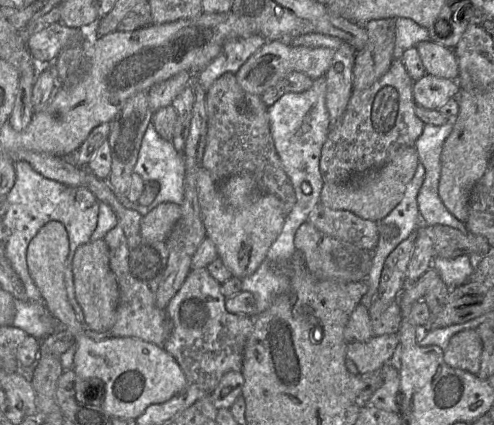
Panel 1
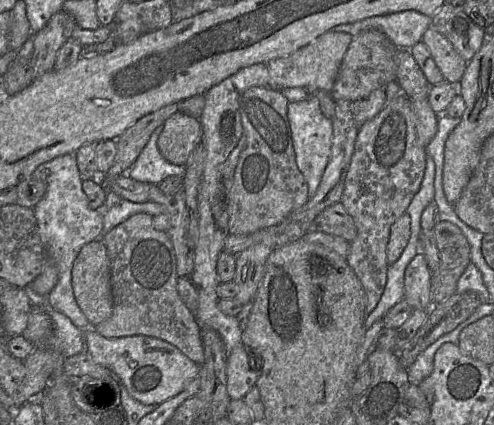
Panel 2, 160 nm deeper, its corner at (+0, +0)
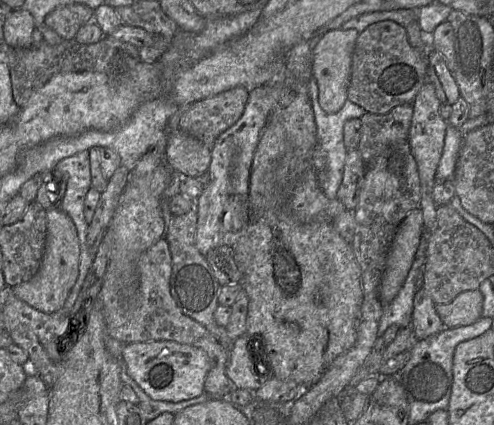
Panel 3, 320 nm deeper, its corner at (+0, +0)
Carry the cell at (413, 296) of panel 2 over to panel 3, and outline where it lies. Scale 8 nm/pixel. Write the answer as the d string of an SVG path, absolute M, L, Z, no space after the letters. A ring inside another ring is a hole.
M418 287L413 298L411 328L418 341L442 331L445 326L435 311L435 304L422 287Z

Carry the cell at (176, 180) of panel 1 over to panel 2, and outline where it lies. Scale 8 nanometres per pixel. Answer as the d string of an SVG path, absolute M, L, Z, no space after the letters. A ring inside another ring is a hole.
M107 191L107 197L102 211L103 234L108 233L111 229L135 214L146 213L151 216L157 216L164 213L164 211L164 205L154 201L148 201L145 203L132 202L122 199L111 191Z

